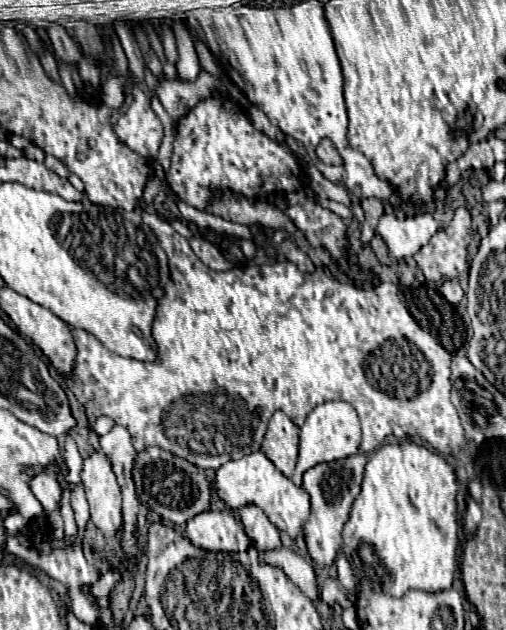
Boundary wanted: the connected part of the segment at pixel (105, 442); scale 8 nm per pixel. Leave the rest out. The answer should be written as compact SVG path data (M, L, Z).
M114 425L110 433L100 437L100 451L112 463L112 471L118 479L122 489L122 513L124 513L124 535L122 535L122 549L128 555L126 563L132 567L130 559L136 555L136 539L134 539L134 523L136 523L136 491L132 481L132 463L136 457L136 449L132 445L130 433L122 425Z

